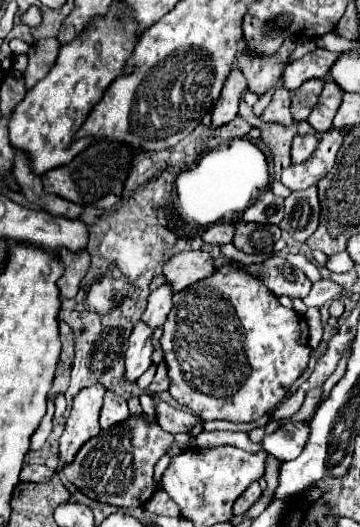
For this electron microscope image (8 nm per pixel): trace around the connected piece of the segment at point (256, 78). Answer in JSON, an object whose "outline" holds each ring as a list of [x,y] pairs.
{"outline":[[[288,37],[280,47],[280,51],[272,57],[254,57],[250,53],[242,53],[238,57],[238,69],[246,77],[248,91],[262,97],[266,91],[274,89],[294,49],[296,49],[296,39]]]}

